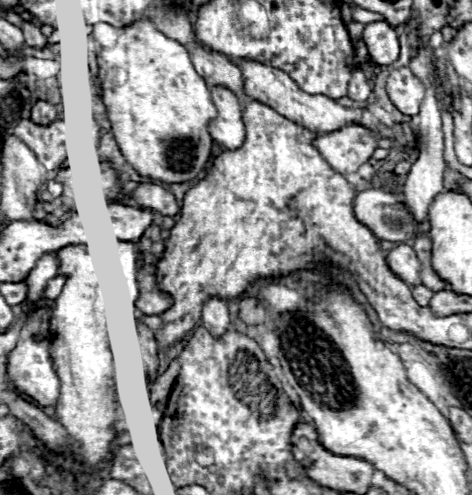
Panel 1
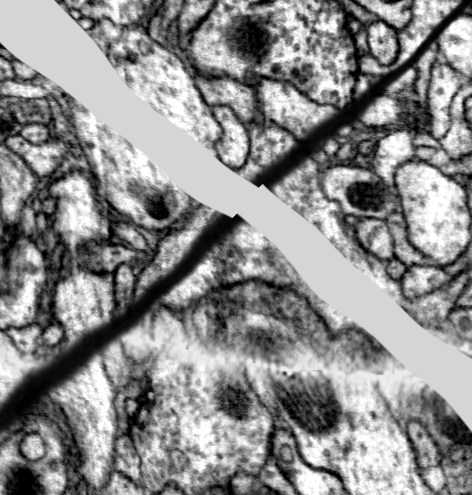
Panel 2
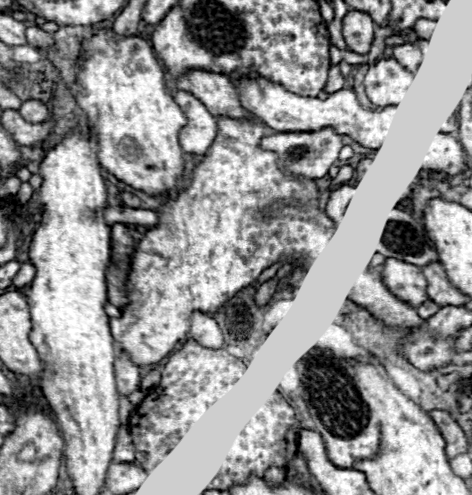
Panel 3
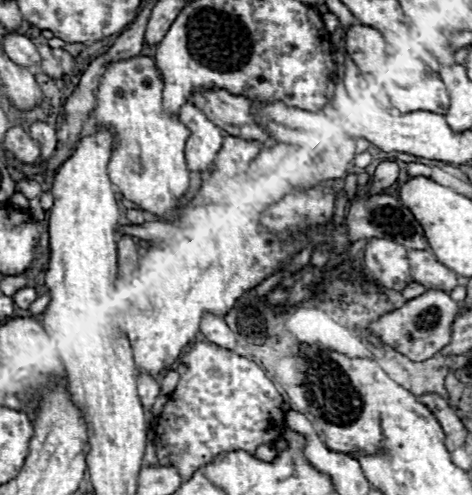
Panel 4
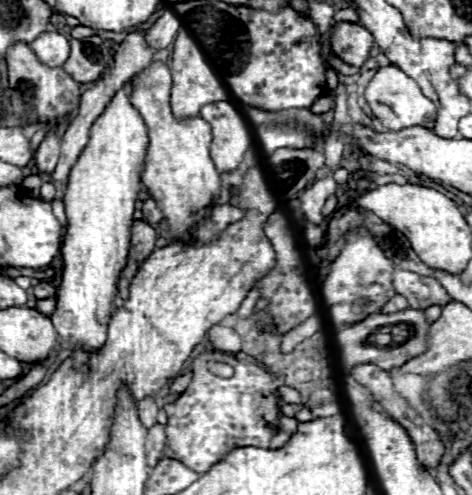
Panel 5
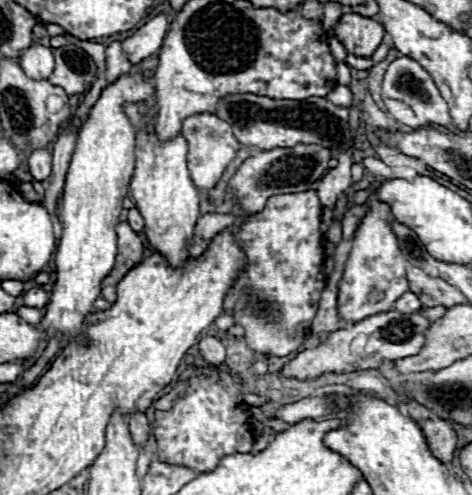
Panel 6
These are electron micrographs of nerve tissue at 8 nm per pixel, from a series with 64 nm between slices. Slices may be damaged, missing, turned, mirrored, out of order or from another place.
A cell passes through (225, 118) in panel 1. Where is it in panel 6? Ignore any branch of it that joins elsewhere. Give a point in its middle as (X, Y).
(212, 144)

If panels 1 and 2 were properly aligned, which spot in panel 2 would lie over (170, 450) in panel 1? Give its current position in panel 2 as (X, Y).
(144, 453)

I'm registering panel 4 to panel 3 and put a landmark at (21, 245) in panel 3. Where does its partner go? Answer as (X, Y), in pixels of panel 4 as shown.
(40, 266)

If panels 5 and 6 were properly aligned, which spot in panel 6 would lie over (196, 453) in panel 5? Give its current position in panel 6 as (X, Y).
(186, 458)

